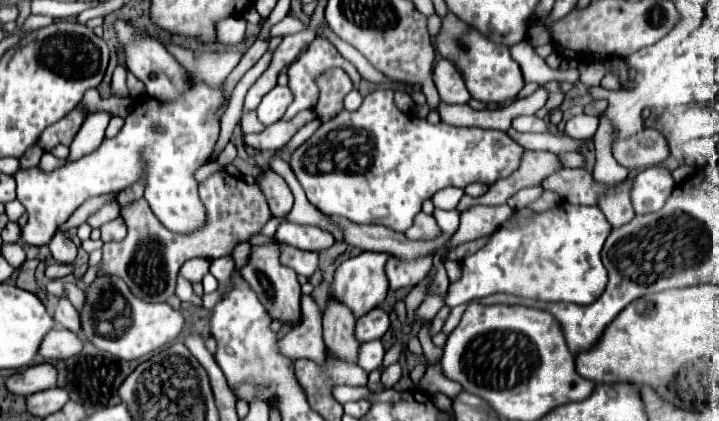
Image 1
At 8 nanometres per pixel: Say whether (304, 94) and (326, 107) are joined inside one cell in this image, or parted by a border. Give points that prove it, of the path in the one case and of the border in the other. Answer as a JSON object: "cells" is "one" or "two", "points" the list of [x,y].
{"cells":"two","points":[[314,109],[319,98],[316,78],[326,72],[327,69],[333,67],[343,69],[357,89]]}

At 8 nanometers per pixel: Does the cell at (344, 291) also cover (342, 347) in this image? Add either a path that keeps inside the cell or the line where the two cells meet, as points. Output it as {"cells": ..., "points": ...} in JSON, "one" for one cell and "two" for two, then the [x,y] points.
{"cells":"two","points":[[331,298],[334,300],[338,300],[339,303],[345,304],[346,308],[349,308],[350,312],[353,312],[356,318]]}

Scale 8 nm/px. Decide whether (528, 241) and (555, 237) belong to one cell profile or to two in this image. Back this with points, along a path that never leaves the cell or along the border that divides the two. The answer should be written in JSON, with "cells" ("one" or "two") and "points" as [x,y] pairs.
{"cells":"one","points":[[540,240]]}

